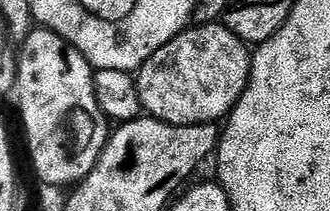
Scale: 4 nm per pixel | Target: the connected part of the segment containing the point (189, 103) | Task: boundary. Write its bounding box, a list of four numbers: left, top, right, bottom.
[137,24,252,126]

